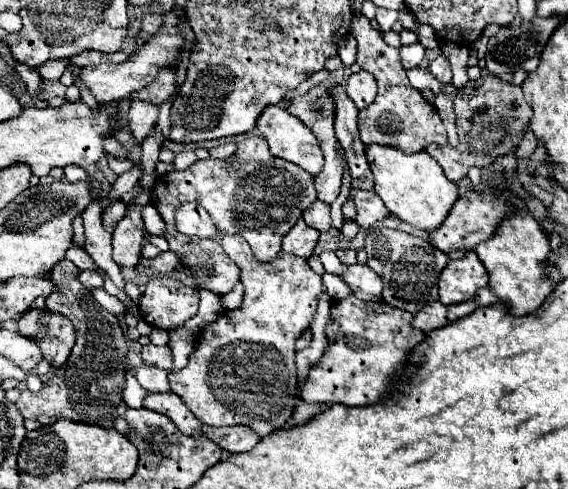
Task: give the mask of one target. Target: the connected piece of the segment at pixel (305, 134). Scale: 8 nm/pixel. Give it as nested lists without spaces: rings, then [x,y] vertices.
[[[267,106],[267,110],[259,116],[257,130],[267,140],[269,150],[271,150],[273,156],[285,158],[285,160],[301,166],[311,176],[319,174],[319,170],[323,168],[323,152],[319,150],[319,144],[315,142],[315,136],[311,134],[311,130],[307,130],[307,126],[303,126],[303,122],[299,122],[295,116],[291,116],[285,108],[281,108],[281,106]]]

